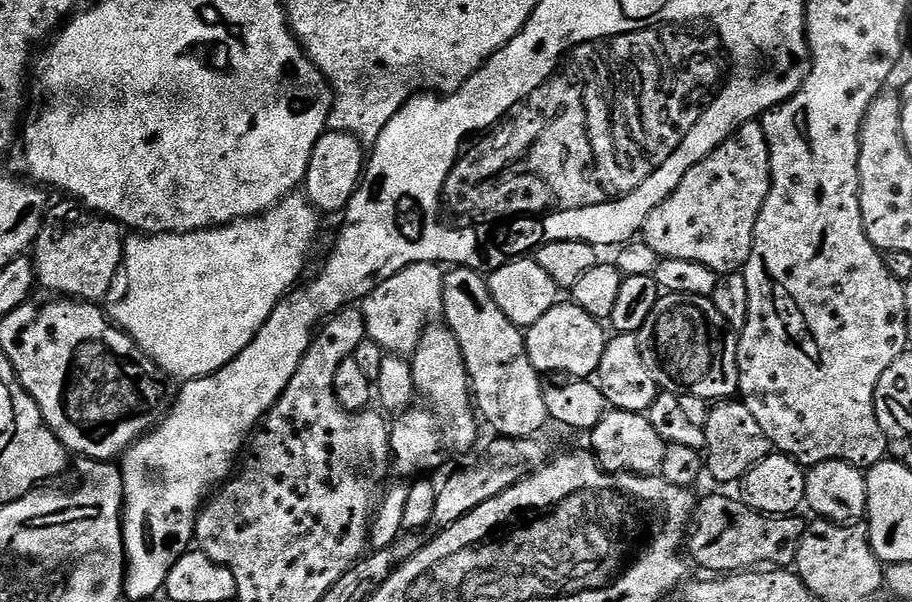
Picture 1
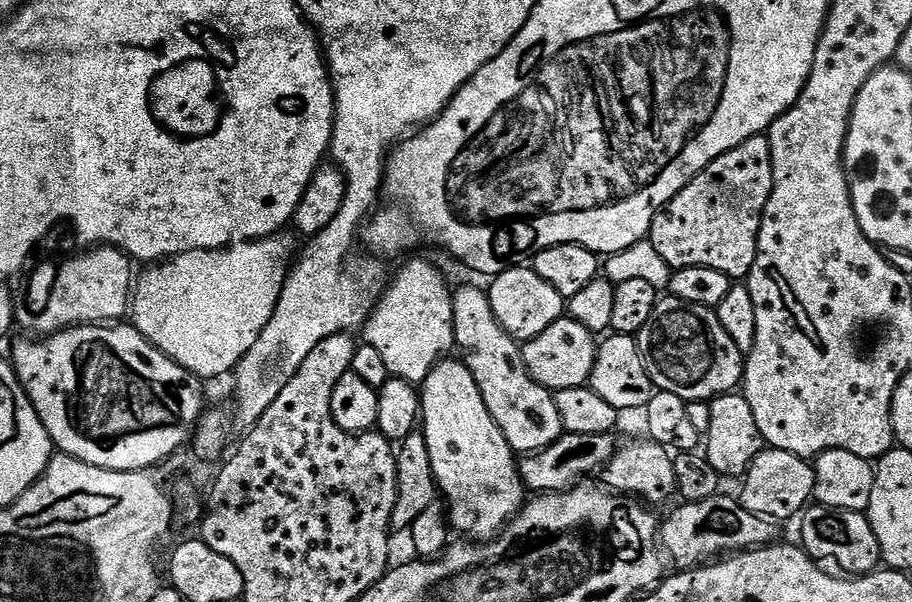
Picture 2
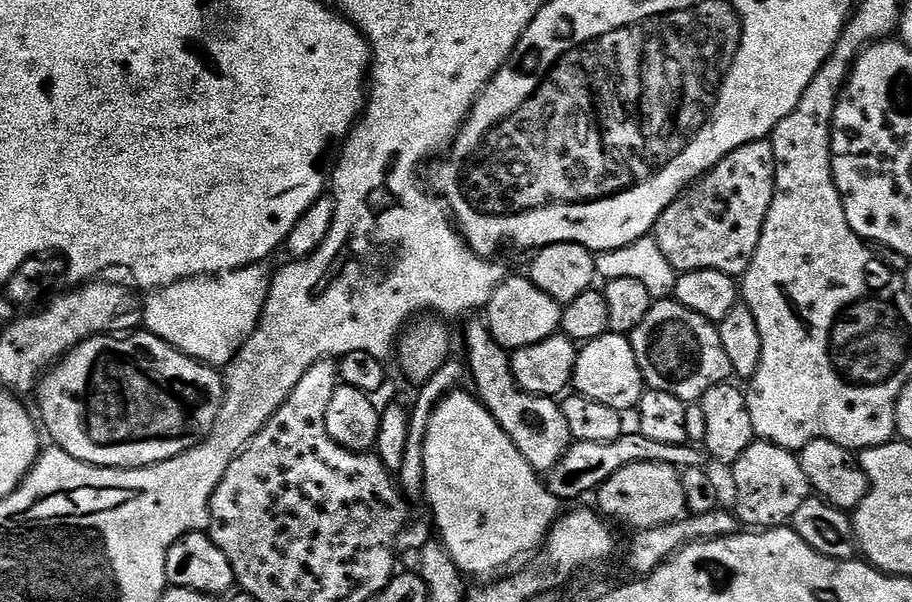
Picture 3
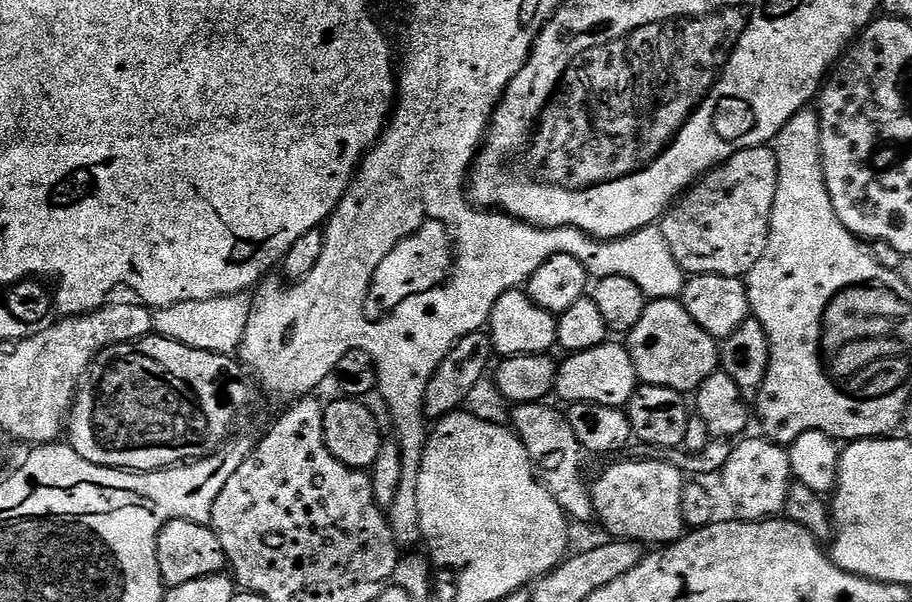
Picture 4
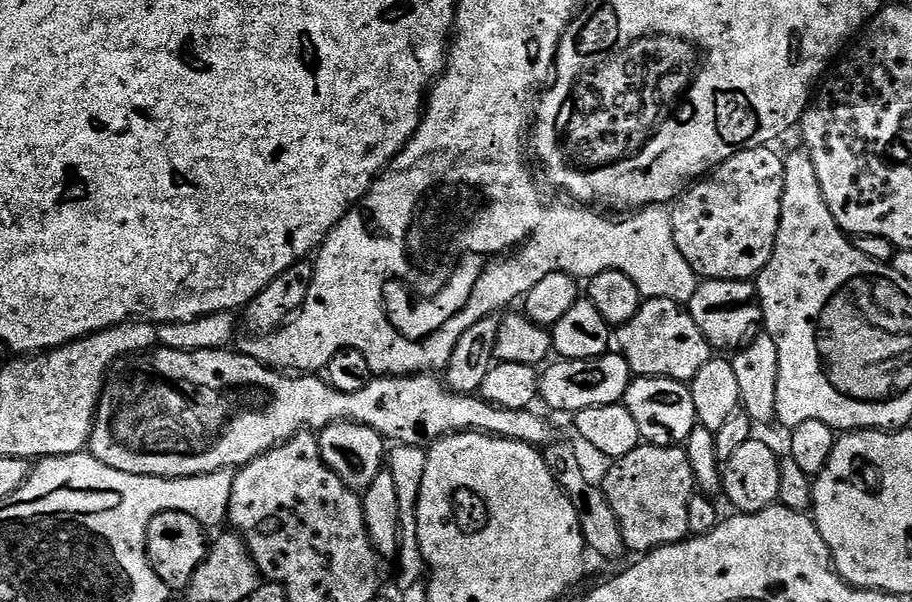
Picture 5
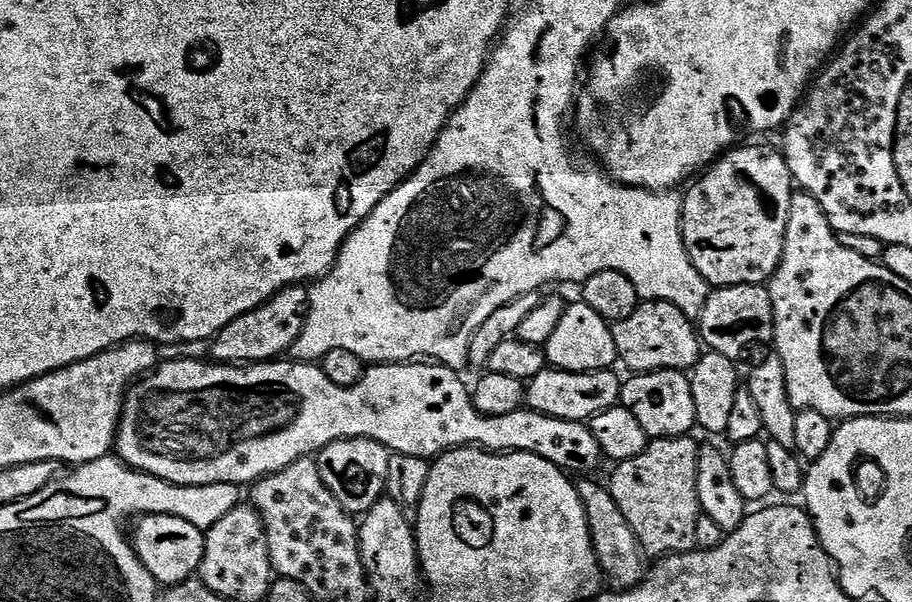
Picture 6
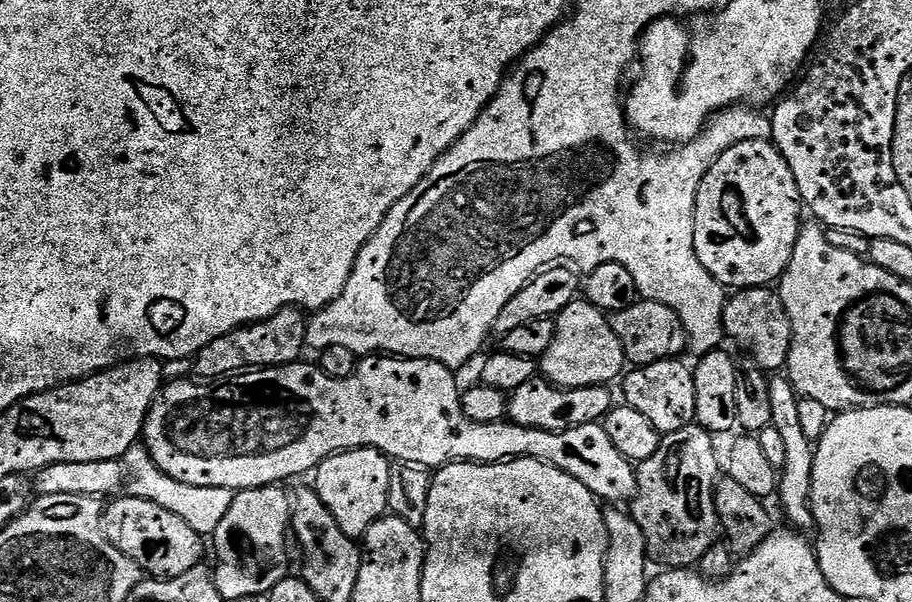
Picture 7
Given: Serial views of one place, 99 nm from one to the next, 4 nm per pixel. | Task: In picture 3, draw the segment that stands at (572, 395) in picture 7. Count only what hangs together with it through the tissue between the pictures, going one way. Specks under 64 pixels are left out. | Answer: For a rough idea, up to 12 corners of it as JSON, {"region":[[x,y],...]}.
{"region":[[608,331],[576,353],[571,387],[622,414],[646,385],[631,339]]}

